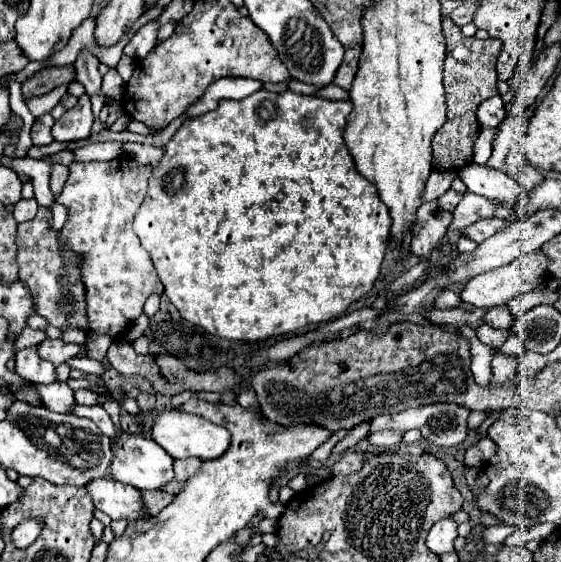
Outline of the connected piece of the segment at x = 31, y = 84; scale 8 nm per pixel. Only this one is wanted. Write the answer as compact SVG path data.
M60 66L60 68L44 68L22 82L22 96L34 98L42 96L74 78L74 66Z

